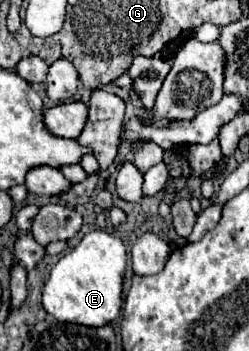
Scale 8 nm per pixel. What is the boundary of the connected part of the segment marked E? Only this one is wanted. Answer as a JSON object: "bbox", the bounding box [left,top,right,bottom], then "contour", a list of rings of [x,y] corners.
{"bbox":[43,229,125,327],"contour":[[[95,229],[81,243],[65,253],[51,269],[43,287],[43,309],[63,323],[101,327],[111,323],[121,313],[121,291],[125,275],[125,245],[119,237]]]}

